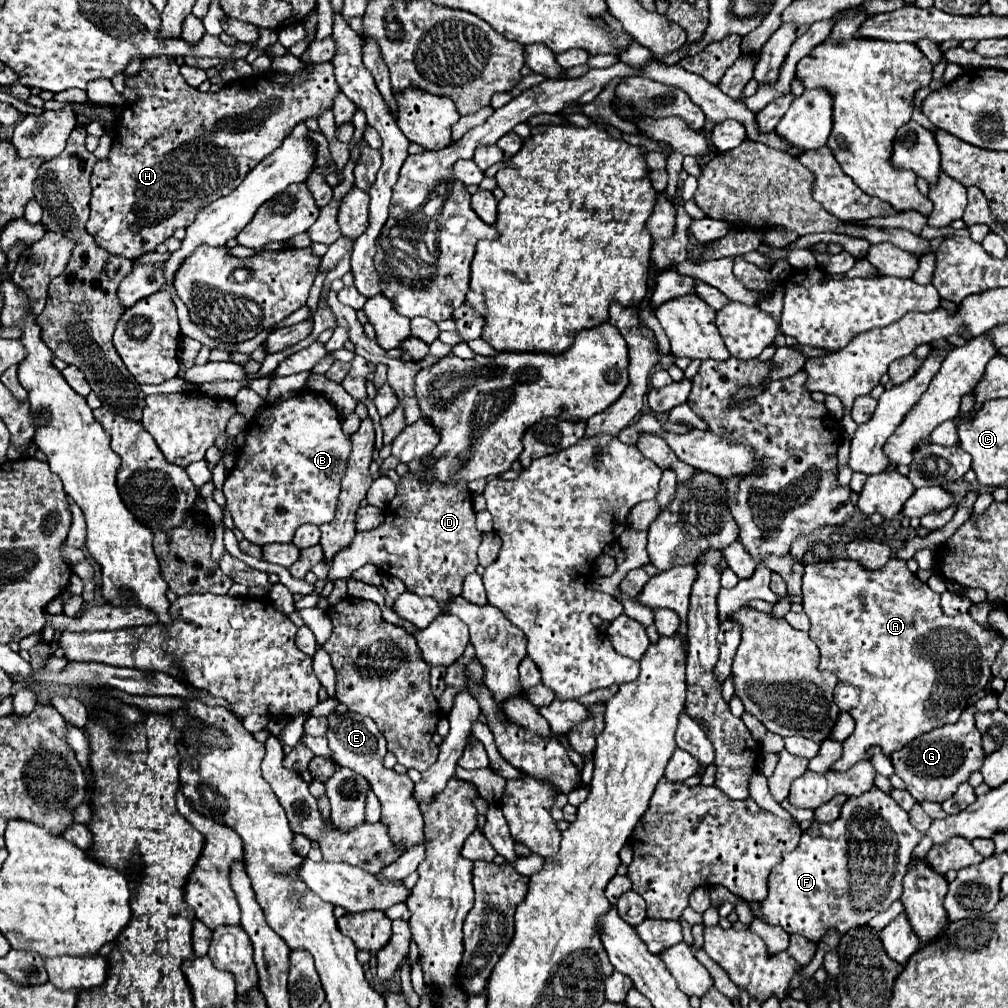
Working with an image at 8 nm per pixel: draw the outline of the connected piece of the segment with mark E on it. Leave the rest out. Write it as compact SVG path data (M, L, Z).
M352 712L346 714L330 714L328 716L330 724L328 724L328 744L332 750L332 758L334 764L338 766L348 766L354 772L358 772L360 776L364 776L374 794L378 796L380 804L382 804L382 818L380 822L388 828L388 836L392 836L394 844L400 844L404 850L410 846L416 846L420 842L424 842L424 822L422 822L422 814L418 810L416 800L412 800L412 788L414 782L404 774L396 774L394 770L388 770L384 766L384 754L386 754L386 740L384 736L378 732L376 724L366 718L366 716L358 716Z

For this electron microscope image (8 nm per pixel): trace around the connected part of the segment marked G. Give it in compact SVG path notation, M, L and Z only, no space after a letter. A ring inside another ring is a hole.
M986 694L976 704L964 708L960 720L956 724L934 728L932 732L926 732L924 736L918 736L910 744L906 744L900 752L892 754L892 764L896 774L906 782L906 790L914 796L916 802L944 802L948 800L956 788L968 780L968 776L976 770L980 770L984 752L980 742L980 732L974 724L974 716L978 712L990 712L996 710L996 694Z

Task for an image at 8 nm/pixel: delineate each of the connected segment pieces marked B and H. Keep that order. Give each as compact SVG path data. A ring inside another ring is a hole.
M304 390L284 402L266 404L246 432L246 444L238 450L236 464L222 488L234 526L242 530L244 538L258 546L268 542L284 544L292 542L300 524L322 526L330 522L350 452L350 438L342 432L340 414L326 396Z
M166 56L144 58L140 72L126 76L126 88L136 90L138 100L122 106L112 128L112 150L108 158L96 162L90 178L92 200L86 230L102 248L134 260L170 238L176 228L188 228L202 208L230 194L262 158L272 154L300 120L320 116L332 108L340 92L330 62L316 64L314 72L304 70L300 76L286 76L274 70L260 76L276 76L280 84L254 78L226 84L218 92L200 92L186 84L176 60Z

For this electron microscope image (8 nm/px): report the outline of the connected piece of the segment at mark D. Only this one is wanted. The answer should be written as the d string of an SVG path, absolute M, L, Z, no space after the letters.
M424 458L422 464L426 466L428 482L422 484L412 472L402 476L396 496L384 510L384 516L386 516L384 524L380 524L378 528L374 528L370 532L356 532L356 536L352 538L348 548L344 548L342 552L338 552L334 556L332 568L330 568L330 580L348 580L354 570L358 570L360 566L370 562L370 564L378 566L382 572L386 572L390 576L398 576L406 584L406 590L410 590L418 596L436 598L440 608L446 604L446 600L450 596L458 596L462 592L464 578L478 568L476 548L478 548L480 536L482 536L474 524L476 516L472 512L472 494L470 494L466 482L442 484L442 482L432 480L432 476L428 474L428 458Z

